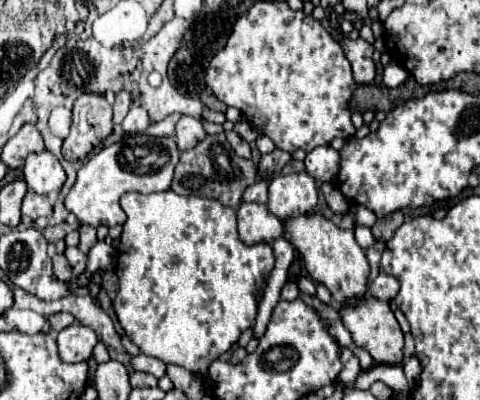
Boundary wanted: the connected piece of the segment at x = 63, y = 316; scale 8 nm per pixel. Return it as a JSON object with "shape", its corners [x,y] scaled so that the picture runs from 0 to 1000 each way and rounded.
{"shape":[[[117,783],[117,788],[104,788],[96,803],[100,803],[100,818],[104,818],[108,833],[125,833],[142,813],[150,813],[158,798],[150,788],[142,788],[142,783]]]}

